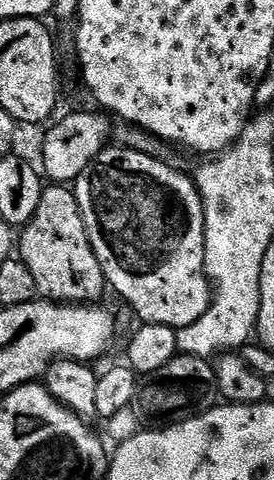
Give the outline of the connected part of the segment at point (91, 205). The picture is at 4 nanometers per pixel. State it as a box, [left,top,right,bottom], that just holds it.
[75,146,213,329]

